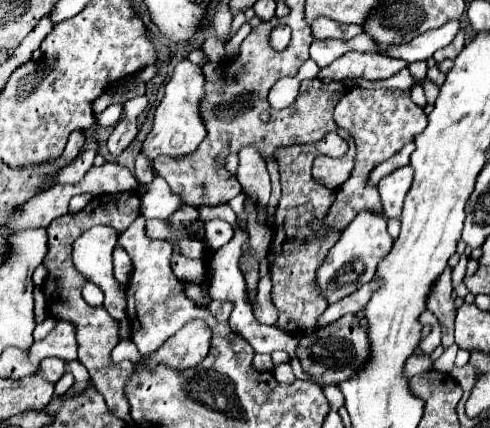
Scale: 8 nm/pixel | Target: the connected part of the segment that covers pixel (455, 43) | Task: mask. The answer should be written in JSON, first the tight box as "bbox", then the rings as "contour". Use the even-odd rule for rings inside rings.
{"bbox":[433,29,465,63],"contour":[[[459,29],[457,37],[455,37],[455,39],[453,39],[453,41],[451,41],[447,47],[443,47],[443,49],[435,51],[433,59],[435,59],[437,63],[441,63],[443,59],[455,59],[455,57],[461,53],[463,45],[465,45],[465,31],[463,31],[463,29]]]}

